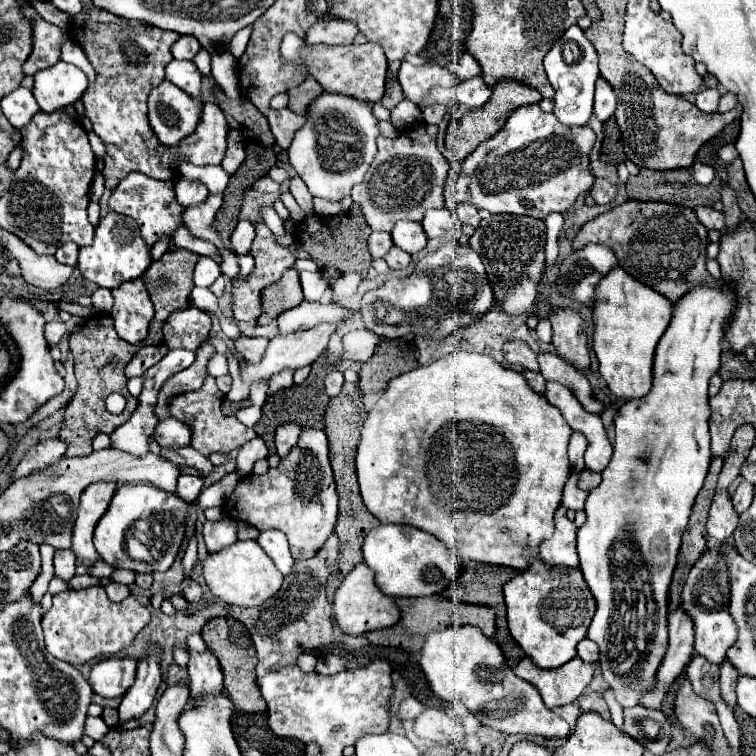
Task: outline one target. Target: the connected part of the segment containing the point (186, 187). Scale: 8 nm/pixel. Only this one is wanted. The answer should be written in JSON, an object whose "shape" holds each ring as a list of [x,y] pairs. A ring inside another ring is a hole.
{"shape":[[[177,178],[175,180],[175,194],[177,194],[177,200],[181,206],[195,206],[199,202],[203,202],[209,194],[207,186],[197,182],[197,180],[187,180],[187,178]]]}

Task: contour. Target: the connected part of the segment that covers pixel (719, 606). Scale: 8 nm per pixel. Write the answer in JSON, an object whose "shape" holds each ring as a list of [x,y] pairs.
{"shape":[[[715,548],[707,550],[691,568],[683,586],[681,606],[691,614],[691,618],[695,618],[695,652],[713,664],[721,664],[737,638],[737,626],[731,614],[727,614],[727,574],[723,574],[723,566],[719,566],[719,558],[715,558]]]}

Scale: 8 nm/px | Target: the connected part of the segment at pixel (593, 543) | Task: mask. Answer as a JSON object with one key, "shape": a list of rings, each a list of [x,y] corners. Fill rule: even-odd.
{"shape":[[[716,259],[707,260],[707,270],[719,286],[695,286],[691,288],[683,298],[679,298],[679,302],[675,302],[675,308],[673,308],[673,318],[665,330],[665,334],[661,336],[659,344],[657,344],[657,350],[655,350],[655,360],[653,360],[653,388],[651,392],[645,396],[645,398],[639,398],[639,400],[629,400],[625,404],[621,404],[621,408],[617,410],[615,414],[615,452],[613,452],[613,458],[609,462],[609,466],[601,472],[601,484],[597,488],[593,488],[587,496],[587,502],[585,502],[585,512],[587,512],[587,522],[579,528],[577,532],[577,550],[579,550],[579,560],[581,560],[581,570],[583,570],[583,576],[585,576],[585,582],[597,602],[597,612],[591,620],[591,626],[587,630],[587,638],[597,642],[599,646],[599,666],[601,666],[601,674],[605,678],[605,682],[611,686],[613,694],[615,694],[615,700],[621,704],[621,706],[635,706],[639,704],[641,696],[645,692],[651,692],[655,688],[655,682],[657,682],[657,670],[661,666],[661,660],[667,652],[667,642],[669,642],[669,636],[667,636],[667,614],[669,614],[669,584],[671,584],[671,578],[673,578],[673,570],[675,570],[675,564],[677,564],[677,552],[679,552],[679,546],[681,546],[681,536],[683,536],[683,530],[689,522],[689,514],[691,514],[691,506],[695,502],[695,496],[699,494],[701,486],[703,486],[703,480],[707,476],[707,470],[709,470],[709,462],[711,462],[711,436],[709,436],[709,416],[711,416],[711,408],[709,408],[709,394],[707,394],[707,386],[709,386],[709,380],[713,374],[719,372],[719,366],[721,366],[721,340],[731,324],[731,318],[735,314],[735,304],[737,304],[737,298],[735,298],[735,290],[723,280],[723,274],[721,274],[720,265],[717,264]],[[643,566],[647,568],[649,576],[643,576]]]}

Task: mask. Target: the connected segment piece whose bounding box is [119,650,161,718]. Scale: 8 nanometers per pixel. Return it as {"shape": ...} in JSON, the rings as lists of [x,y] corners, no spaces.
{"shape":[[[151,650],[147,656],[139,660],[135,684],[123,696],[121,706],[119,706],[119,716],[121,718],[141,718],[153,704],[159,684],[161,684],[159,658]]]}

